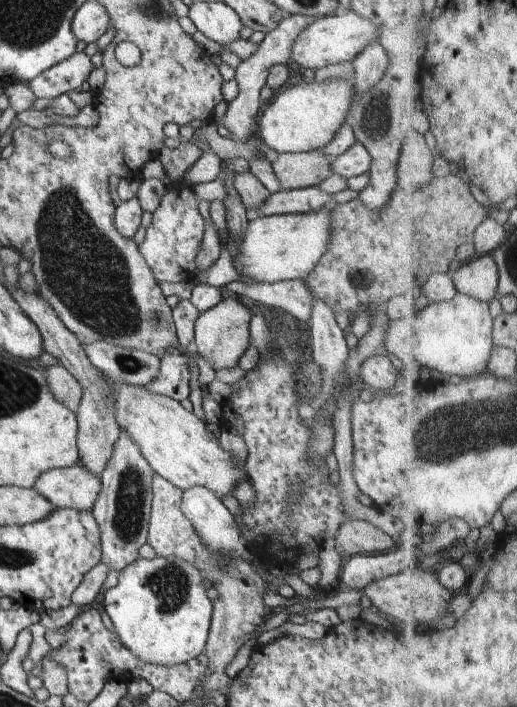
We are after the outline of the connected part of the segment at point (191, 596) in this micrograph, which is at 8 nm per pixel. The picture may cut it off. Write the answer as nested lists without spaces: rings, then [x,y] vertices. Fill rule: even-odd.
[[[178,556],[152,560],[139,558],[126,566],[118,576],[118,585],[104,592],[104,610],[114,623],[115,632],[122,644],[140,660],[150,664],[175,666],[185,664],[205,653],[214,604],[206,595],[202,572]]]

